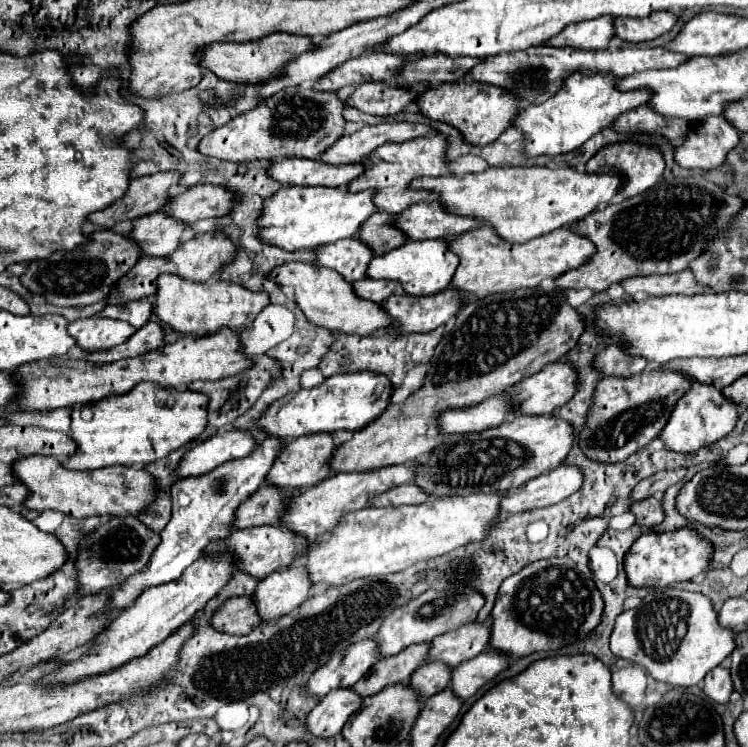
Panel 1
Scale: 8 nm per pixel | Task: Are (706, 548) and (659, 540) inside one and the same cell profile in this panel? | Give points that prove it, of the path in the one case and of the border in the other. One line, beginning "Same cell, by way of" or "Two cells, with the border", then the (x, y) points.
Same cell, by way of (692, 545)

